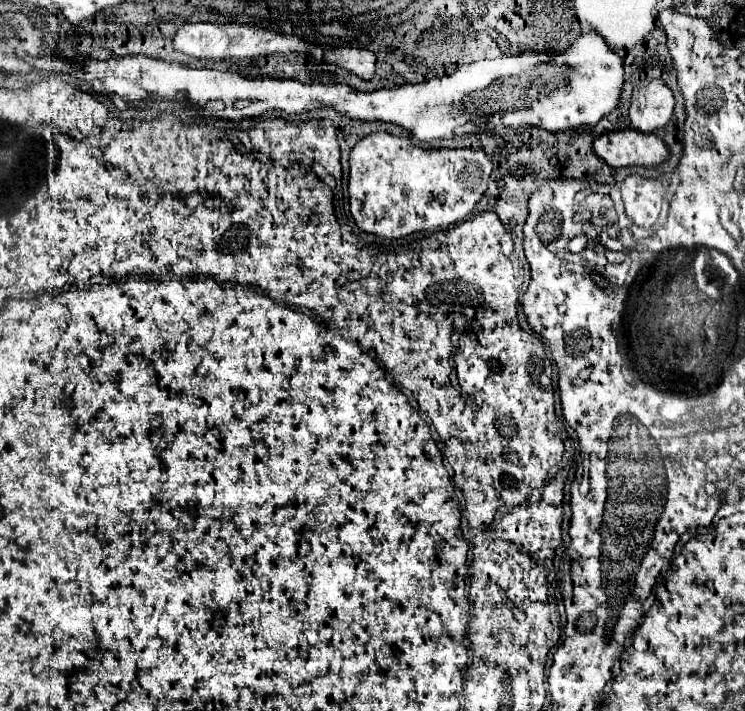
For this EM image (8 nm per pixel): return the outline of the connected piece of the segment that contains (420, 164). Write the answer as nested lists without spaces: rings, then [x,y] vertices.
[[[385,131],[371,133],[363,137],[351,151],[349,157],[349,207],[357,227],[365,233],[373,233],[379,237],[395,239],[405,237],[415,231],[427,229],[447,229],[467,217],[477,201],[487,191],[487,181],[492,173],[493,164],[483,149],[425,149],[411,143],[411,139],[403,135],[391,135]]]

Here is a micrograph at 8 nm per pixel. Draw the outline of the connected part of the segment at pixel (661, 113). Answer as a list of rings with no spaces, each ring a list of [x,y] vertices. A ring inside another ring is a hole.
[[[645,79],[633,89],[629,119],[637,131],[653,133],[671,121],[673,109],[673,91],[661,79]]]

